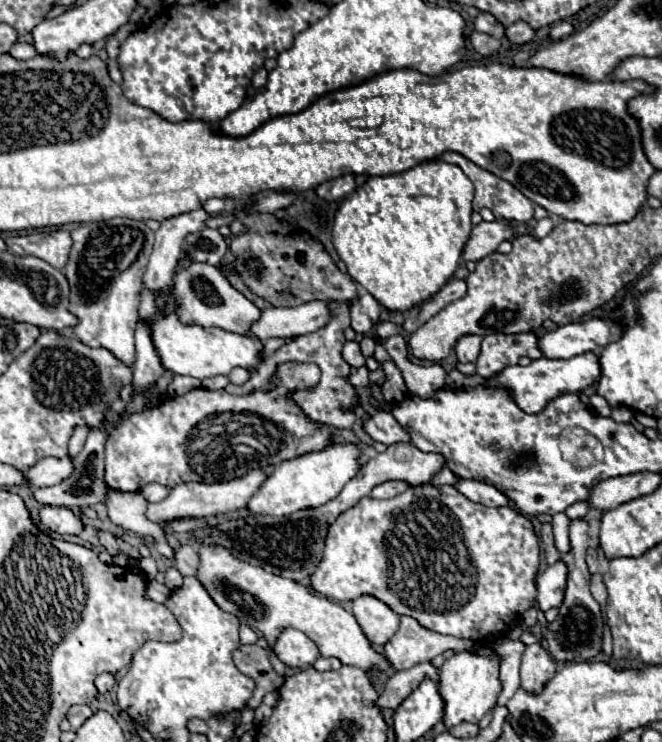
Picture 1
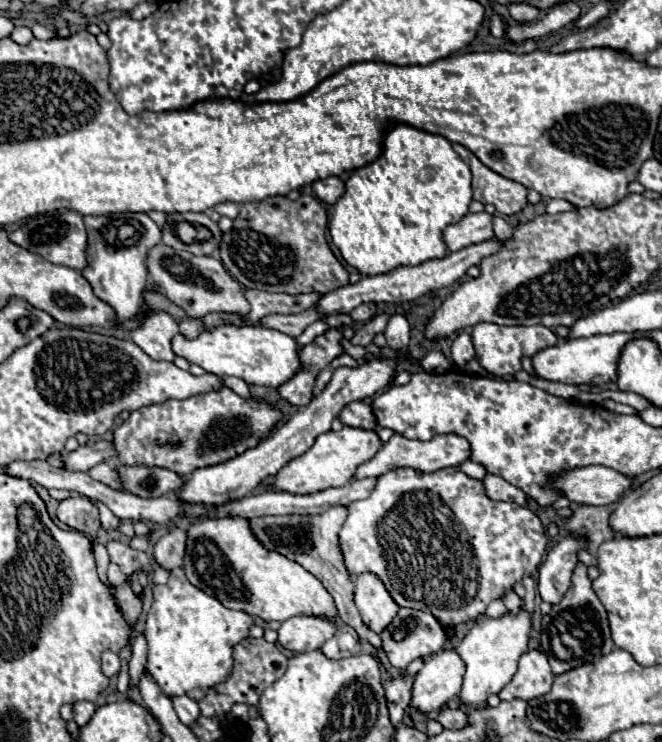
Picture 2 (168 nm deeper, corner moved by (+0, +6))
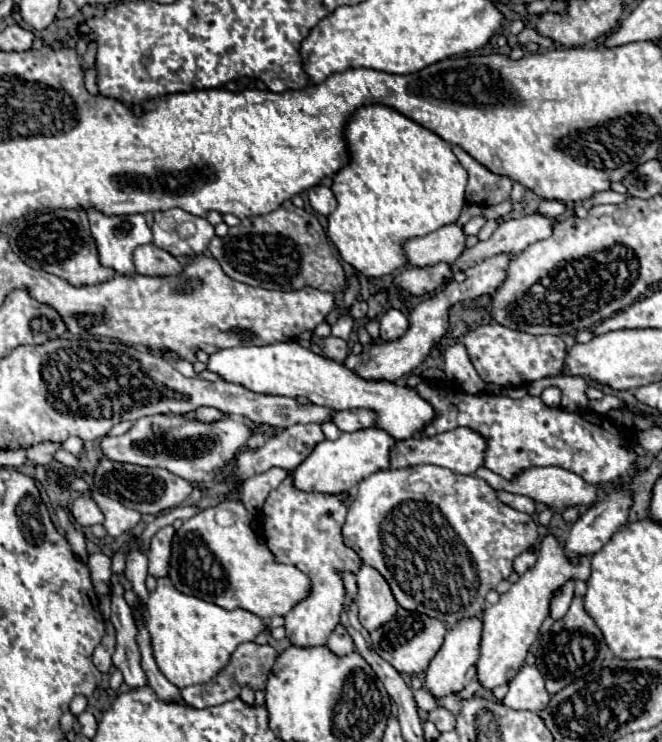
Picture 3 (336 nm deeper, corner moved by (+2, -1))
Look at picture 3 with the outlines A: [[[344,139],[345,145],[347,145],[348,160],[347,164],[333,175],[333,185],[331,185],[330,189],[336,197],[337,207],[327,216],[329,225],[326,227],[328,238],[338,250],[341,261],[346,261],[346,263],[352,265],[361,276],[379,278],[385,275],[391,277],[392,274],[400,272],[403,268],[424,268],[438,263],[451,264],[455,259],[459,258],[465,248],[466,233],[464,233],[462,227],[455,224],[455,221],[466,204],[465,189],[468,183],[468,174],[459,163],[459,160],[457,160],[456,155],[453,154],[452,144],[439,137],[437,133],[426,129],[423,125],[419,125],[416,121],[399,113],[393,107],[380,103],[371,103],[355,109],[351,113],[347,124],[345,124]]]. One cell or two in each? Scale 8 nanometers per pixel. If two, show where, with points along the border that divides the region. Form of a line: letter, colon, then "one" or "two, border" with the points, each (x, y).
A: two, border (454, 223), (407, 238), (401, 245), (406, 258), (405, 267)

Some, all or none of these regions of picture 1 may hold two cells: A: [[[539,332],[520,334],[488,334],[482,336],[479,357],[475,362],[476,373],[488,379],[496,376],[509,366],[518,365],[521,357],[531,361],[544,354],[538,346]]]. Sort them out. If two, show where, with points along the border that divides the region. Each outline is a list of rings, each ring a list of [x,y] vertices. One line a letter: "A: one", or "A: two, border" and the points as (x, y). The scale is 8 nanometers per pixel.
A: one

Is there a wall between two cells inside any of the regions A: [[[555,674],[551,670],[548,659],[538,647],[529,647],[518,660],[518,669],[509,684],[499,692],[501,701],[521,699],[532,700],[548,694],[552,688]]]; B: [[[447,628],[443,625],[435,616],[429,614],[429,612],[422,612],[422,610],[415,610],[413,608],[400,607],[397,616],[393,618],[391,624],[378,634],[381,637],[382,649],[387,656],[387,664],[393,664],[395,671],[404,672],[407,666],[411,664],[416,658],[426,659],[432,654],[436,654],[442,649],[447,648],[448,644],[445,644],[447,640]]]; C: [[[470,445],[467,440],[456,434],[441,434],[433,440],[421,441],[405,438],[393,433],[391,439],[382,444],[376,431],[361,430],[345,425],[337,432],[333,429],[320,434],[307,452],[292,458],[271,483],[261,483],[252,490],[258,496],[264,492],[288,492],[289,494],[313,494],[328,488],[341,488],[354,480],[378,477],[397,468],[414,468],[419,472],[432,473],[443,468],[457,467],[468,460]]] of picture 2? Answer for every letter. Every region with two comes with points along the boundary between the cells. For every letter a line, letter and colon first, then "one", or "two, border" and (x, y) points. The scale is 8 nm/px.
A: one
B: one
C: two, border (382, 444), (369, 459), (356, 469), (352, 476), (353, 478)

